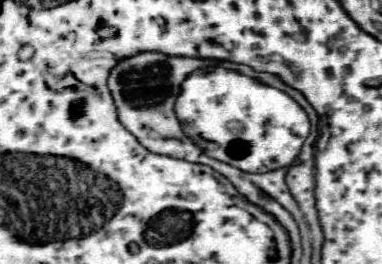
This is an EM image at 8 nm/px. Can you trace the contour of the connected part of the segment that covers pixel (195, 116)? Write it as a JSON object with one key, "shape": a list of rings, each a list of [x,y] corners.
{"shape":[[[221,66],[191,72],[183,80],[175,114],[183,132],[207,156],[243,172],[271,172],[293,164],[309,136],[309,118],[293,98]]]}

